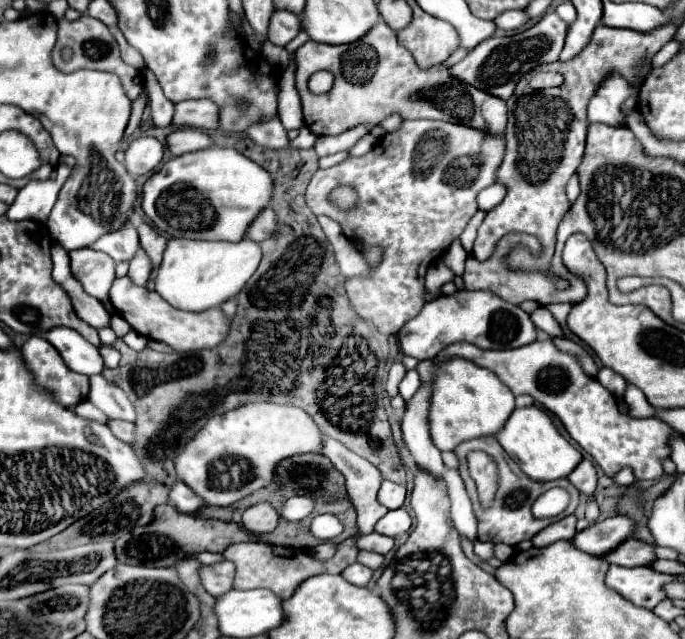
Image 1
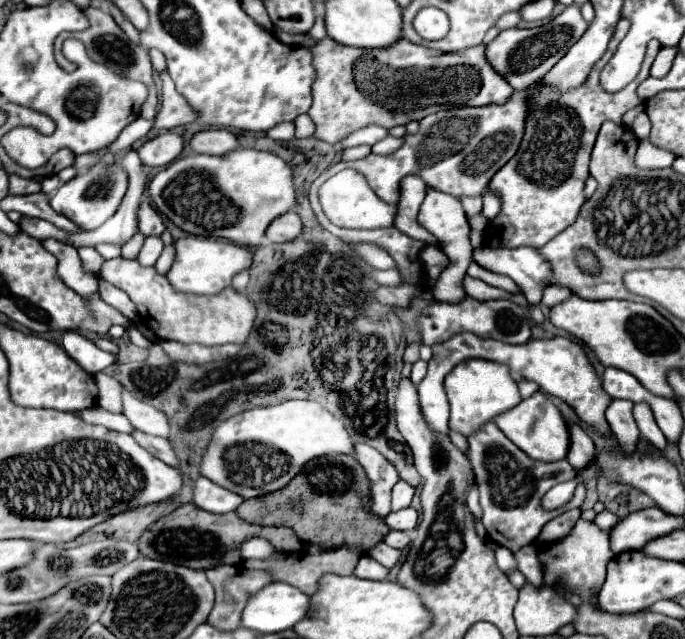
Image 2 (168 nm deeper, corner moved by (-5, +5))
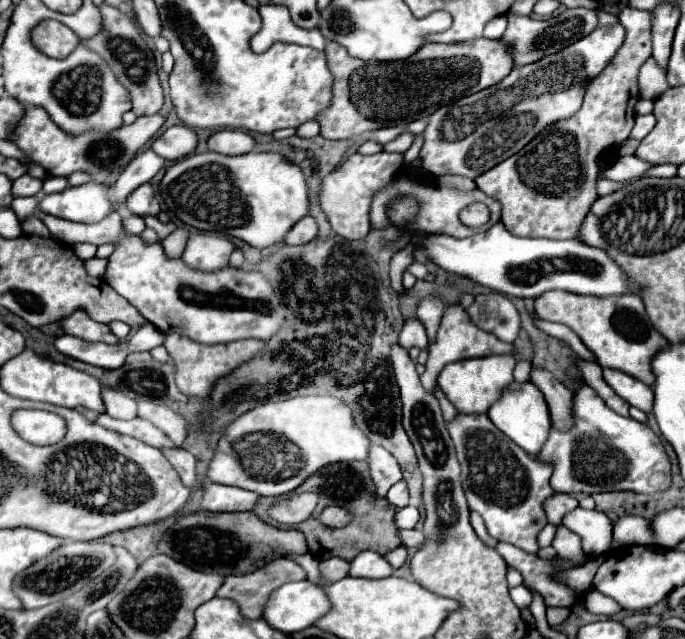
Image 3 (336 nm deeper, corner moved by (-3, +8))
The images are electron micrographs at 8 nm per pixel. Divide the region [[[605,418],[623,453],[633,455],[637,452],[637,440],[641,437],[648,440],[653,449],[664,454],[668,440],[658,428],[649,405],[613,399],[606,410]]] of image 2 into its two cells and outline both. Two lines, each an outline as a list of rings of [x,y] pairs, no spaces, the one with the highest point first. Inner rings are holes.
[[[613,399],[605,413],[606,421],[618,442],[619,448],[627,455],[637,452],[640,431],[633,417],[634,403],[626,399]]]
[[[643,402],[634,403],[633,417],[640,431],[641,438],[648,440],[652,444],[653,449],[664,454],[666,446],[668,446],[668,440],[658,428],[649,405]]]

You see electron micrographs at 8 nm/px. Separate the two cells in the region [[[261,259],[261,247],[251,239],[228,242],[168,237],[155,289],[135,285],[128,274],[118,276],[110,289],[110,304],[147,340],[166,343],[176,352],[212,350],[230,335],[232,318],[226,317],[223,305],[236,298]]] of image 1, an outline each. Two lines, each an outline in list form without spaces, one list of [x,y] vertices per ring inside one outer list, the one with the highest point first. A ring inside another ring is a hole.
[[[168,237],[165,252],[155,276],[155,291],[170,303],[171,306],[182,311],[200,312],[225,305],[228,300],[236,298],[243,289],[247,280],[255,273],[259,261],[262,259],[261,247],[257,243],[251,243],[251,239],[242,241],[207,241],[185,238]]]
[[[128,274],[118,276],[113,281],[110,304],[114,307],[114,312],[131,325],[132,330],[147,337],[147,340],[166,343],[176,352],[212,350],[213,347],[218,347],[221,342],[226,341],[232,326],[232,318],[226,317],[223,306],[200,312],[182,311],[167,303],[157,291],[135,285]]]

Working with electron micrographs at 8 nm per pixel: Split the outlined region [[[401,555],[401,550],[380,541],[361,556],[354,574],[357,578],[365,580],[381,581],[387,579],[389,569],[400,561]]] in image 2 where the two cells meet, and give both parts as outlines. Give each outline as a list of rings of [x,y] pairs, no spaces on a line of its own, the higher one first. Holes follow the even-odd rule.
[[[383,541],[378,542],[378,544],[372,546],[372,549],[369,549],[364,553],[368,555],[373,560],[378,561],[379,564],[382,564],[385,568],[393,568],[400,561],[400,556],[402,555],[401,550],[392,548],[388,546]]]
[[[363,554],[355,568],[357,578],[365,580],[381,581],[387,579],[389,568],[385,568],[378,561],[373,560],[368,555]]]

